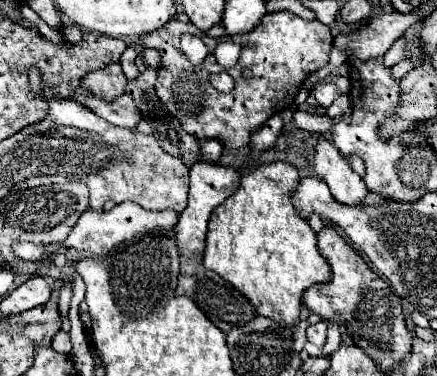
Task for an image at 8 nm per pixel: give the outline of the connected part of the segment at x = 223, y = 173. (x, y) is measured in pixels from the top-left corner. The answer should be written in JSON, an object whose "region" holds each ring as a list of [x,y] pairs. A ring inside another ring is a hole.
{"region":[[[196,162],[190,168],[190,202],[180,214],[180,220],[176,224],[176,242],[180,250],[180,276],[178,286],[180,290],[194,298],[196,304],[202,308],[202,312],[222,330],[230,332],[234,326],[244,326],[246,322],[254,320],[258,314],[254,306],[250,306],[250,300],[240,294],[234,286],[230,286],[226,280],[210,280],[210,272],[204,268],[204,244],[206,244],[206,226],[212,210],[226,200],[234,190],[238,188],[240,172],[230,166],[216,166],[208,162]]]}

